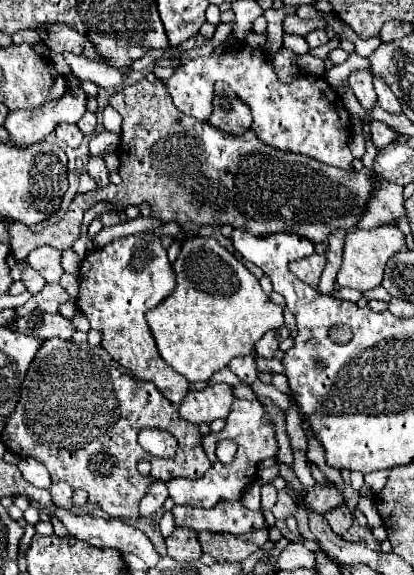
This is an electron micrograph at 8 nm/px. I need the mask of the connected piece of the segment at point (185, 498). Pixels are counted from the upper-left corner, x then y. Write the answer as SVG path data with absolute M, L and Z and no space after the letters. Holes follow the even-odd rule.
M236 398L232 404L232 412L226 418L226 426L216 432L216 434L208 434L204 436L204 452L208 454L208 458L212 460L210 470L200 476L198 480L190 480L190 478L174 478L168 480L168 492L170 498L176 504L186 504L186 506L198 506L198 508L212 508L216 506L220 500L240 500L242 492L246 490L246 486L250 486L254 482L254 476L258 472L258 462L264 458L276 458L278 454L278 444L276 444L276 432L274 432L274 422L270 420L270 416L266 414L266 410L262 408L262 404L254 398L254 400L242 400ZM220 440L234 440L238 444L238 452L232 464L224 466L218 462L216 458L216 446Z

